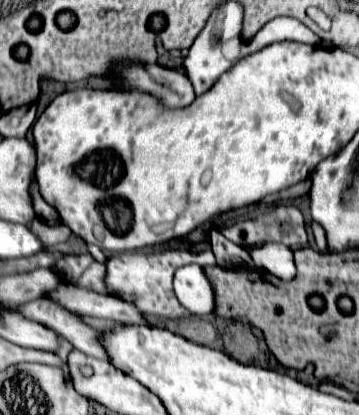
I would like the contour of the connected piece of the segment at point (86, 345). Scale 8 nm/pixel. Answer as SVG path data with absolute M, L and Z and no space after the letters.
M37 298L33 302L23 304L23 312L25 318L37 320L57 332L61 332L63 336L67 336L67 340L73 344L73 348L95 356L99 360L107 360L107 354L103 350L103 346L99 346L99 332L85 326L79 316L71 314L69 310L63 310L59 304L47 300L47 298Z

